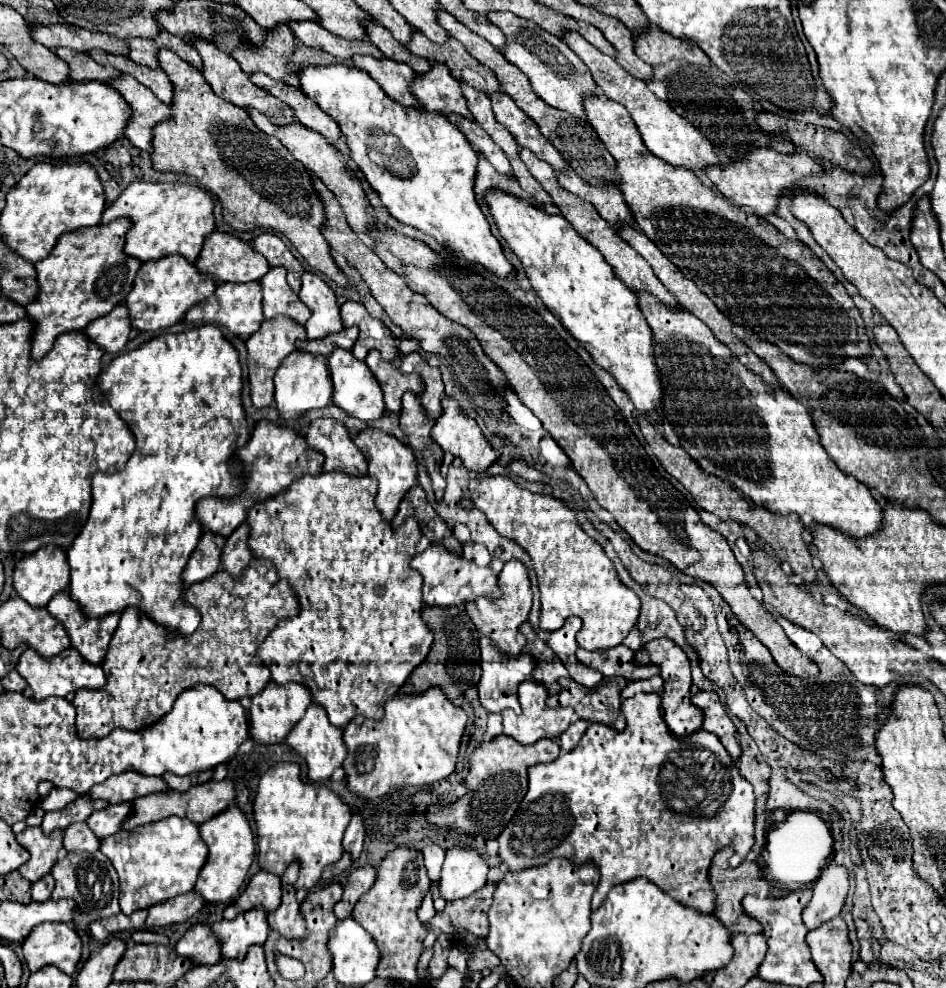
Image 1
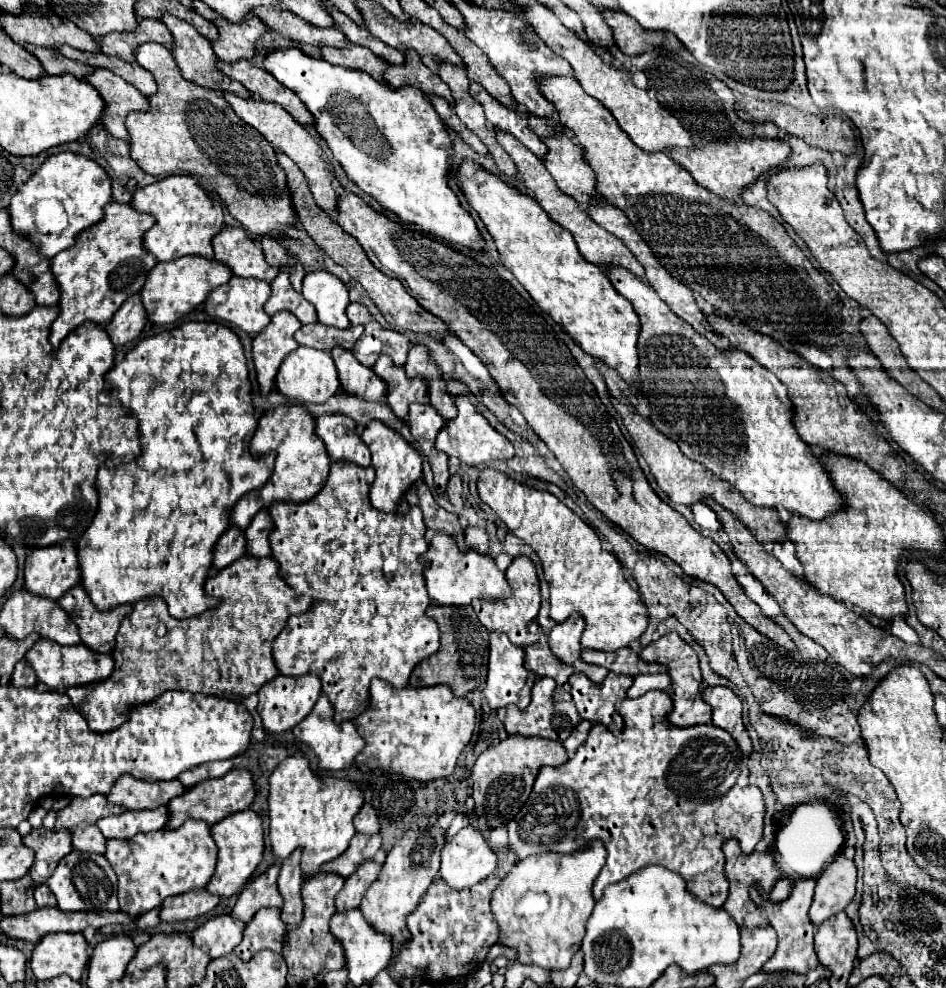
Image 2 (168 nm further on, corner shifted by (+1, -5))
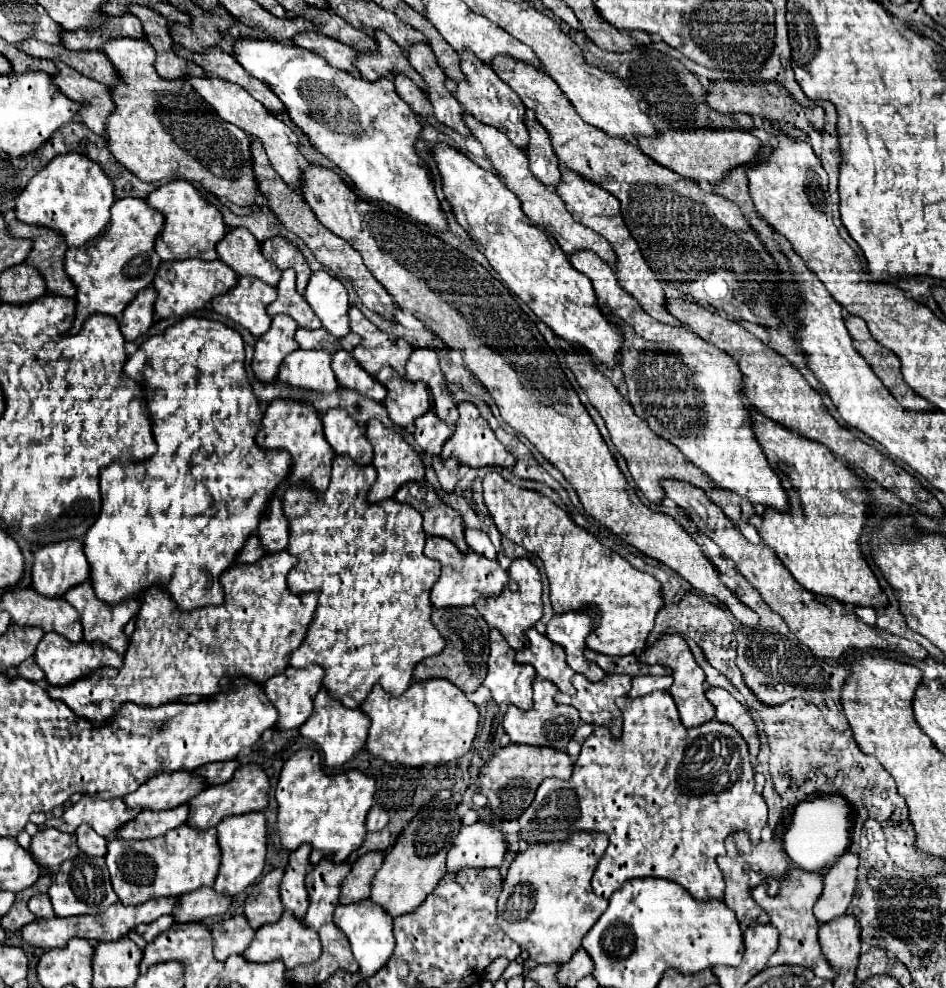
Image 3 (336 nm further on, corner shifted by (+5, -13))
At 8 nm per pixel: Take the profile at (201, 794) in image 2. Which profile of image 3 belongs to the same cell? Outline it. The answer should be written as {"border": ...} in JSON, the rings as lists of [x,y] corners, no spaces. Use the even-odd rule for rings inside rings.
{"border":[[[255,764],[239,766],[227,784],[207,786],[201,794],[197,794],[189,801],[188,823],[197,830],[206,830],[216,827],[227,816],[261,812],[267,808],[267,790],[269,790],[269,778],[265,776],[265,772],[259,766],[255,766]]]}

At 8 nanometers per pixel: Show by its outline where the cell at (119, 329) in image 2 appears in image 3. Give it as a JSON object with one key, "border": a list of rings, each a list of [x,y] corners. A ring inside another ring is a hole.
{"border":[[[149,286],[147,290],[141,290],[135,300],[123,310],[119,316],[119,328],[127,342],[135,342],[139,336],[143,336],[149,326],[153,324],[153,302],[155,302],[155,290]]]}

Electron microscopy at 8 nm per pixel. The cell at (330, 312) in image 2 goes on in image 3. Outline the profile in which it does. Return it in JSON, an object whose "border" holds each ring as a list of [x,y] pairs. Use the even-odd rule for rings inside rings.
{"border":[[[325,270],[313,272],[303,296],[327,332],[335,338],[349,334],[349,296],[347,288],[337,278]]]}

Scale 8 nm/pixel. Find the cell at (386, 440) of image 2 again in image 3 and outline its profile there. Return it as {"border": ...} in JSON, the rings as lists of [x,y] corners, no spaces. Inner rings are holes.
{"border":[[[369,420],[367,422],[367,440],[369,444],[373,446],[373,466],[377,470],[377,480],[375,484],[371,486],[369,494],[367,494],[367,502],[369,504],[375,504],[375,502],[381,502],[381,500],[387,500],[387,498],[393,498],[395,492],[407,484],[407,482],[417,482],[419,478],[425,476],[425,468],[423,468],[423,462],[421,458],[417,456],[417,452],[401,438],[399,432],[393,432],[389,428],[385,428],[379,420]]]}

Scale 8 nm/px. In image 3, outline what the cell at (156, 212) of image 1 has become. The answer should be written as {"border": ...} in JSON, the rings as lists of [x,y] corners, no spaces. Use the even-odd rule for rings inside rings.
{"border":[[[173,180],[155,188],[147,200],[151,208],[159,210],[165,216],[165,224],[161,234],[155,240],[155,252],[161,260],[187,260],[187,258],[201,258],[201,260],[215,260],[215,244],[227,234],[227,226],[223,222],[221,212],[205,202],[199,190],[187,180]]]}

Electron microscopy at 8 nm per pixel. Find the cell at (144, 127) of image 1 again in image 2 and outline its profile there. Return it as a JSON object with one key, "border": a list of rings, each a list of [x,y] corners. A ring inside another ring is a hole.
{"border":[[[95,68],[95,72],[89,74],[85,80],[93,88],[97,88],[101,98],[105,100],[105,116],[101,122],[103,128],[115,138],[127,140],[125,118],[129,112],[147,110],[149,108],[147,98],[135,86],[127,84],[123,78],[115,76],[105,68]]]}

